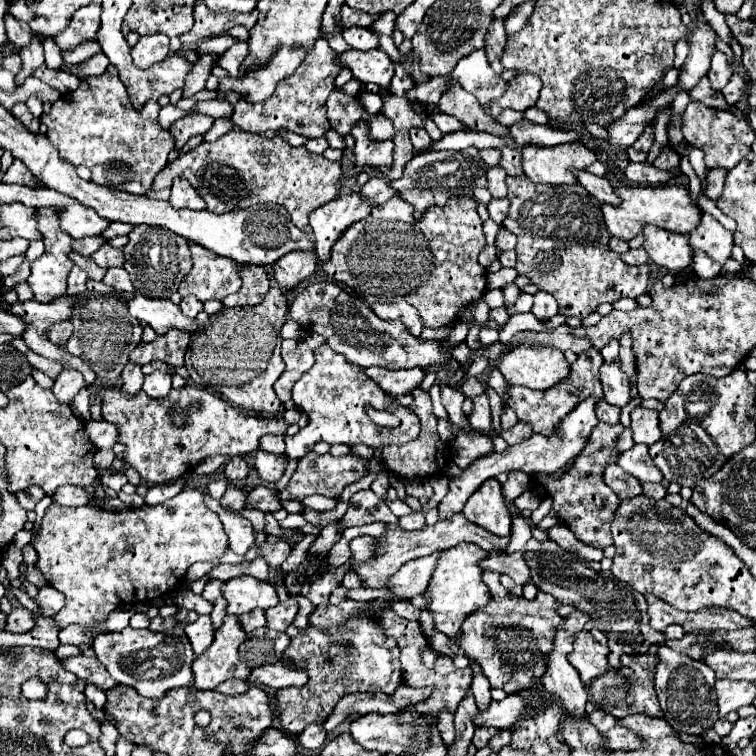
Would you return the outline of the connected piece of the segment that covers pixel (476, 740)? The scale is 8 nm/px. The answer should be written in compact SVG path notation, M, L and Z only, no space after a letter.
M477 728L477 730L475 730L475 736L473 736L473 744L475 744L475 748L483 748L483 746L487 746L489 738L491 738L495 732L497 732L495 728Z

